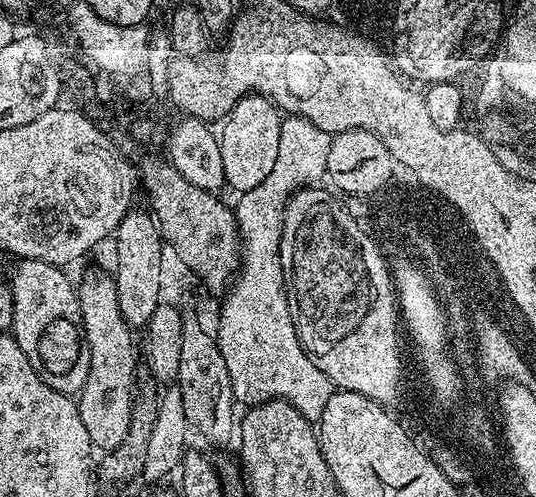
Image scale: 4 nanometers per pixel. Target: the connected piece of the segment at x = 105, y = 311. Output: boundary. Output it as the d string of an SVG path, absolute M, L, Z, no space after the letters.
M90 270L78 282L77 294L83 316L83 334L90 349L88 376L76 395L80 420L88 431L91 447L102 452L114 450L124 440L129 426L140 350L134 347L132 327L120 316L120 300L116 292L113 273Z

